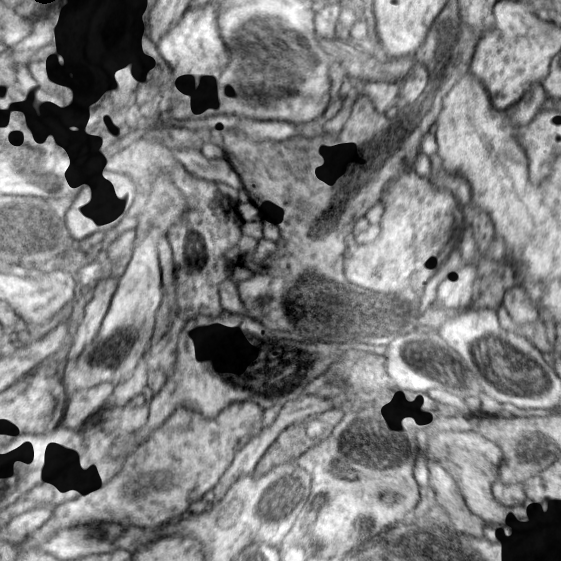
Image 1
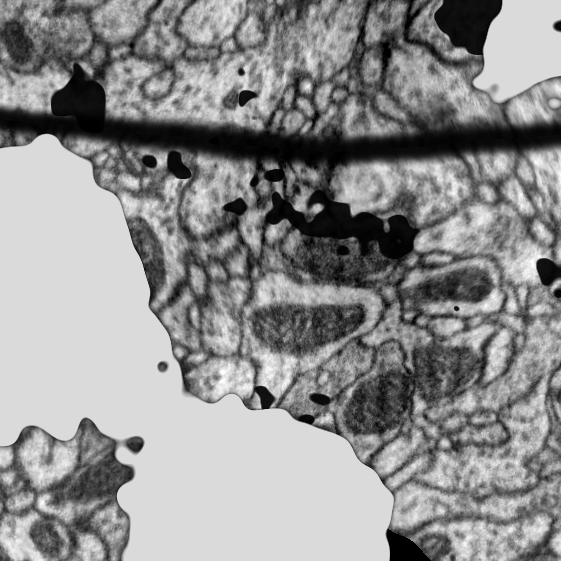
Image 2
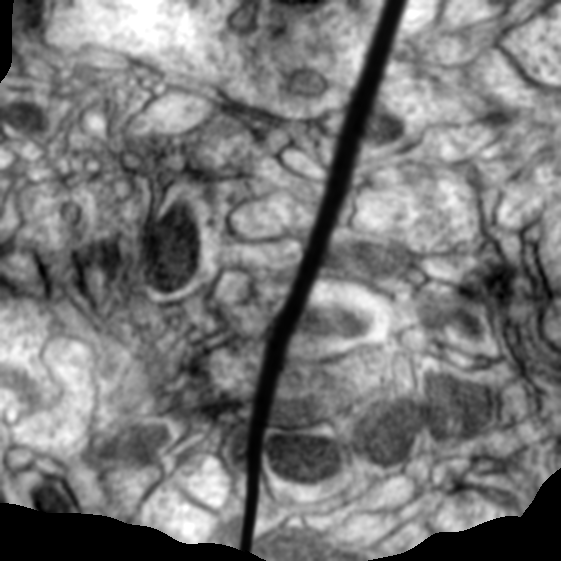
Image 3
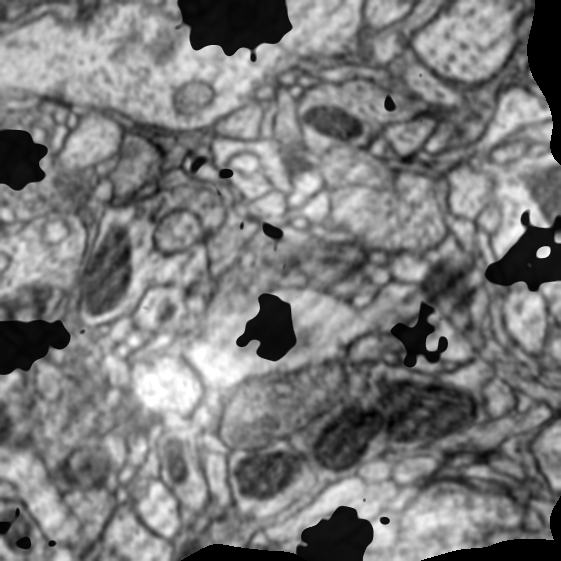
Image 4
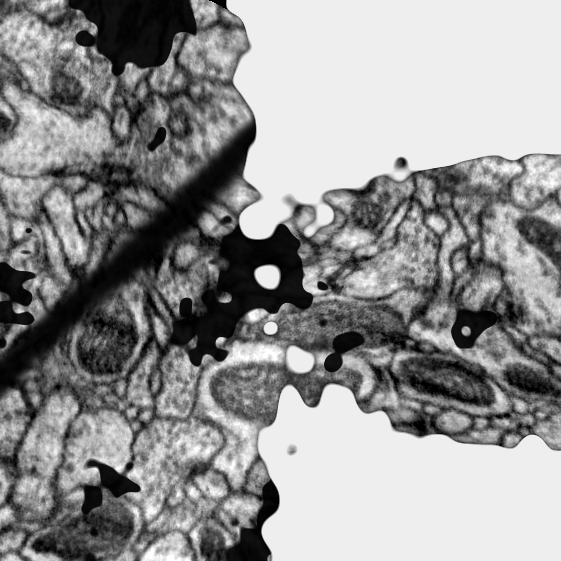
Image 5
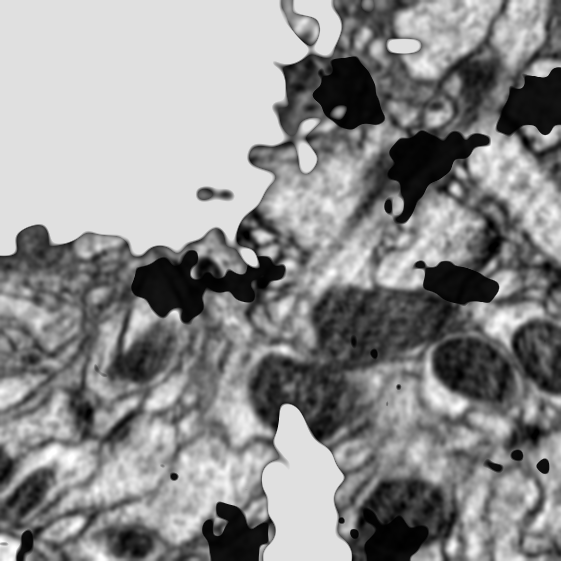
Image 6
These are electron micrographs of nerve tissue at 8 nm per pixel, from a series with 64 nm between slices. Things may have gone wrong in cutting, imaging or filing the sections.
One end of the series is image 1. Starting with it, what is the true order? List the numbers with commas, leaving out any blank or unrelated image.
1, 6, 5, 2, 3, 4

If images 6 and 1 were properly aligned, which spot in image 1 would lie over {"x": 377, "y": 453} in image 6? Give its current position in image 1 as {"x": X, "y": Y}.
{"x": 351, "y": 398}

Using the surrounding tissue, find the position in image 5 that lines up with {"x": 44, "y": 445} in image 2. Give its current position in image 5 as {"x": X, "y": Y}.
{"x": 30, "y": 498}

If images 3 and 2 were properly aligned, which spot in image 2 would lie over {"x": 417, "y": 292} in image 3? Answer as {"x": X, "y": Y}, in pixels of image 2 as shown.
{"x": 409, "y": 273}

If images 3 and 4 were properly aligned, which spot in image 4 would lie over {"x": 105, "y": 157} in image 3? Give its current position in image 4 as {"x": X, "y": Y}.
{"x": 35, "y": 203}

